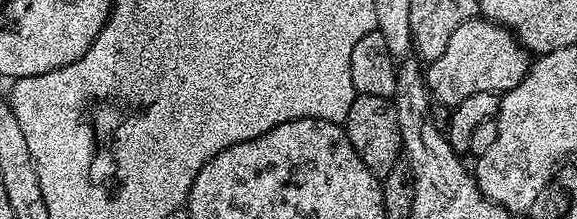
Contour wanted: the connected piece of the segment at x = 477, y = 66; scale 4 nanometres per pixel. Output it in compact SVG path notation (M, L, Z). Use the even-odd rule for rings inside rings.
M482 16L470 18L445 44L445 52L426 67L427 88L434 101L454 108L473 92L506 92L512 90L526 76L529 54L518 38L506 26L488 22Z

